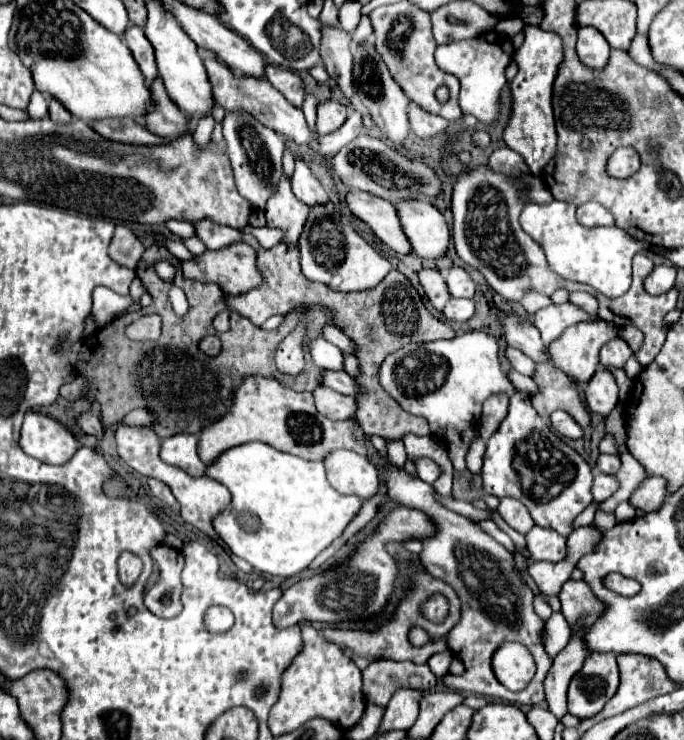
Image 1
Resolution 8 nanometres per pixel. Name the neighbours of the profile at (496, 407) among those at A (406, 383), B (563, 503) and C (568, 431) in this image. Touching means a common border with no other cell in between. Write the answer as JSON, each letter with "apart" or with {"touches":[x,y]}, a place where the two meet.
{"A":{"touches":[482,407]},"B":{"touches":[502,419]},"C":"apart"}

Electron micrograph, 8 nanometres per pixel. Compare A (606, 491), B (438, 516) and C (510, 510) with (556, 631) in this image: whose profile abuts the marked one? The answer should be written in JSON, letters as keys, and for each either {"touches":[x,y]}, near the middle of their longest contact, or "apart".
{"A":"apart","B":{"touches":[544,642]},"C":"apart"}

